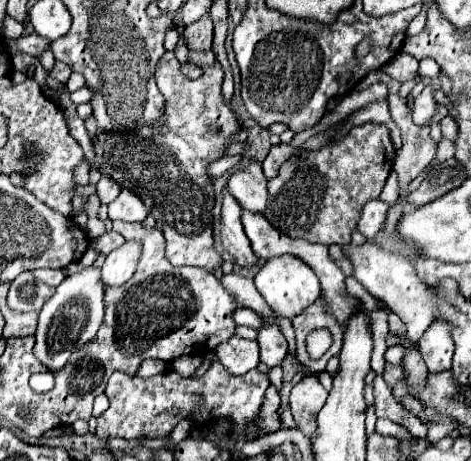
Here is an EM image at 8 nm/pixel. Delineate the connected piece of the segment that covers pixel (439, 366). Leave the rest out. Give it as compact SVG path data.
M436 321L428 327L424 337L418 341L420 355L424 363L428 365L430 373L446 371L452 367L452 355L454 355L454 343L450 337L450 325L444 321Z

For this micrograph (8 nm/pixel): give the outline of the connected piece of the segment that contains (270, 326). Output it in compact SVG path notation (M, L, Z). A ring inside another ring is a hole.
M264 317L262 327L258 329L256 341L260 345L260 361L262 363L266 363L268 367L276 367L284 361L284 357L288 353L288 343L286 343L278 323L272 317Z

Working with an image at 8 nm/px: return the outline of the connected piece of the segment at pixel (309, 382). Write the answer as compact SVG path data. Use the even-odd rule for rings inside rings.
M306 375L298 385L290 391L290 411L294 421L298 423L298 429L312 437L316 431L316 415L322 409L324 401L328 397L328 391L320 385L316 375Z

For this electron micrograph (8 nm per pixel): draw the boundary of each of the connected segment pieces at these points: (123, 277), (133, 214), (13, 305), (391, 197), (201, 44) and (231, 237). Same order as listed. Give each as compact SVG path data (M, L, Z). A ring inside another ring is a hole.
M126 241L122 247L114 249L104 265L102 265L102 283L106 287L120 287L124 285L136 271L140 257L140 245Z
M122 189L120 195L108 205L108 217L112 221L120 219L130 223L140 223L146 219L146 215L148 215L148 209L144 207L144 203L128 189Z
M26 271L12 281L6 303L12 311L18 311L18 313L40 311L42 305L54 295L54 291L56 291L54 287L38 281L30 271Z
M391 171L388 176L385 186L379 196L379 199L392 205L396 202L399 196L399 186L398 186L398 177L395 171Z
M200 19L186 27L184 43L190 51L206 51L212 47L212 19Z
M224 191L224 203L222 203L222 227L220 227L220 237L224 251L228 251L236 265L240 267L254 267L258 263L258 257L254 255L250 241L244 233L242 221L240 221L240 205L234 201L234 197Z

